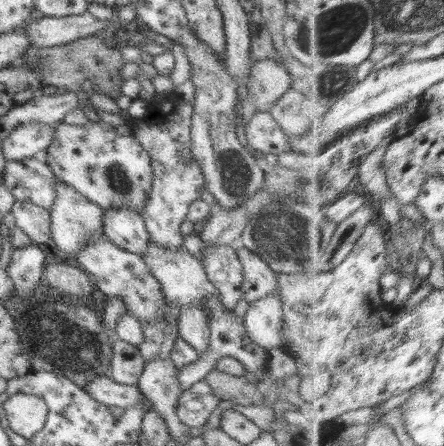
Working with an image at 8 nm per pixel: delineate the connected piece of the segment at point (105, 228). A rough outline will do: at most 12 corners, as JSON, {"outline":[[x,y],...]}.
{"outline":[[111,208],[102,232],[122,250],[143,256],[150,241],[140,214]]}

